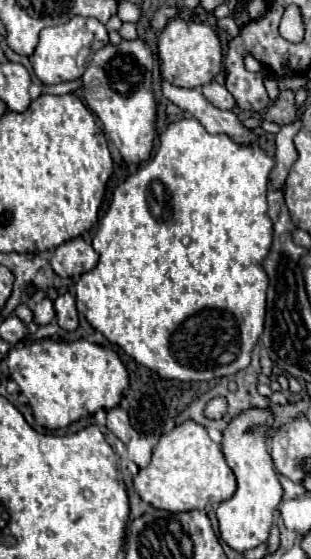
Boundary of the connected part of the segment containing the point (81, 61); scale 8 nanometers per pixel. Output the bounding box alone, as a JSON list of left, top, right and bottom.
[32,16,100,84]

